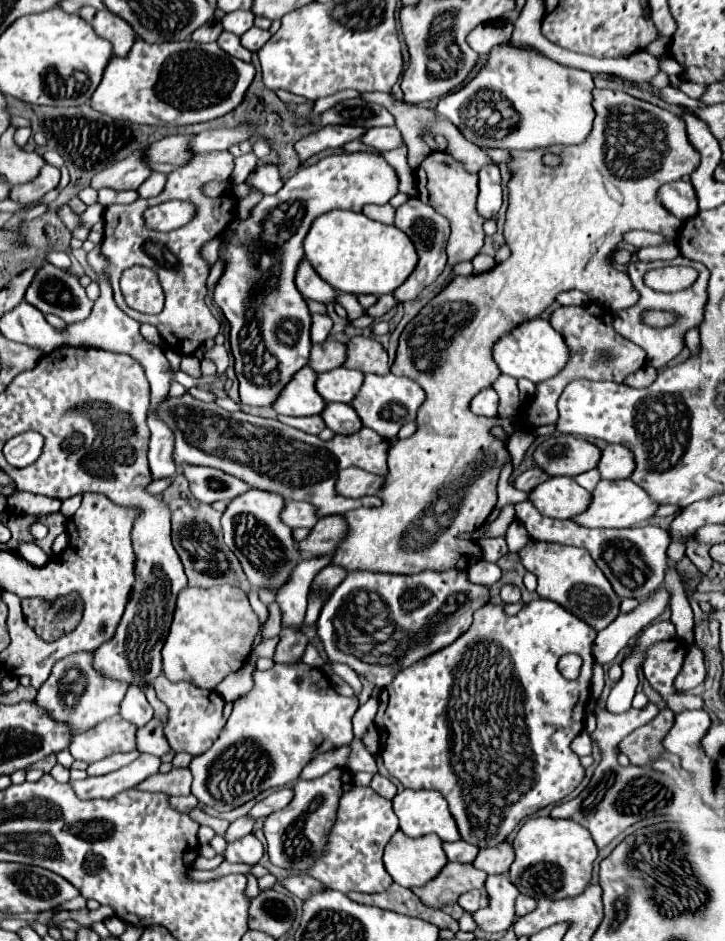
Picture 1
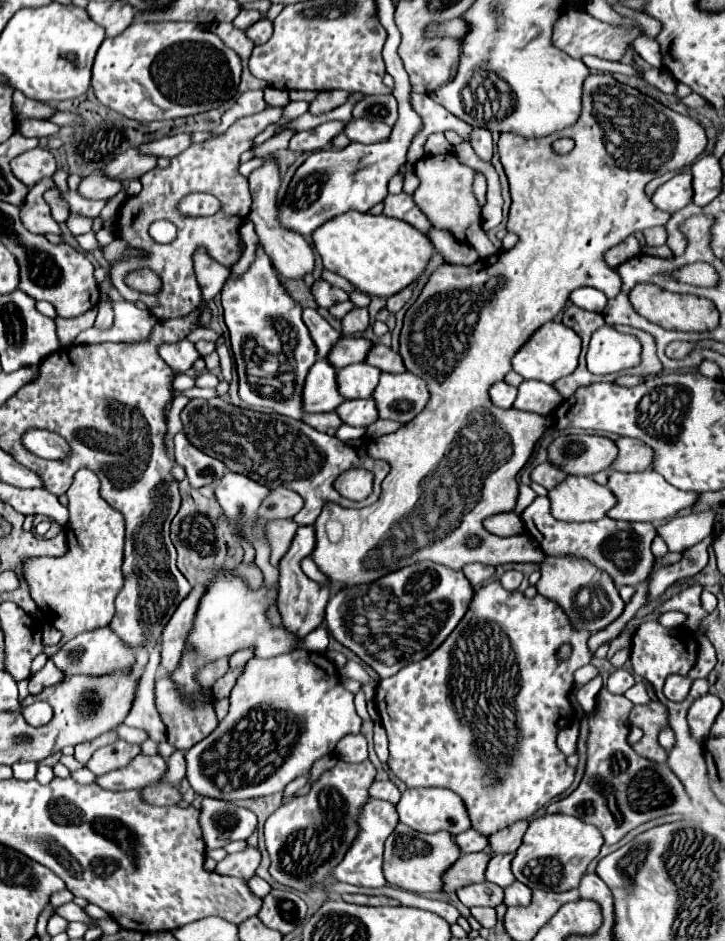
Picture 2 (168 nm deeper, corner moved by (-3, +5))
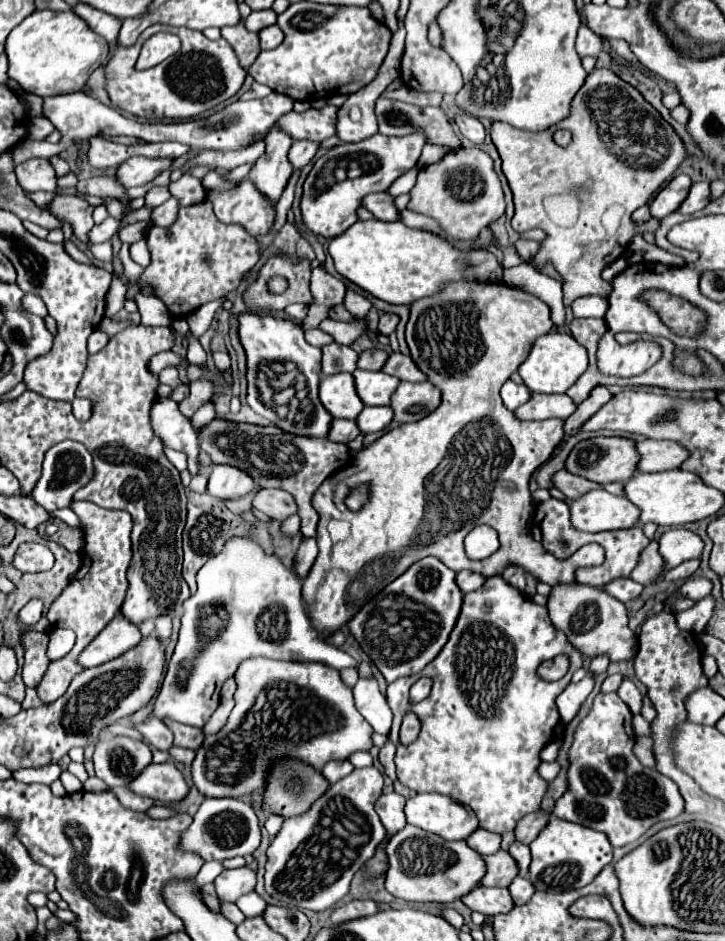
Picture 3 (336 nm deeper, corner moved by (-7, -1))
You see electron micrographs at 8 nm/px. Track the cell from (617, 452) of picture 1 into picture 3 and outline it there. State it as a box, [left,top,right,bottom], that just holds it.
[636,439,690,473]

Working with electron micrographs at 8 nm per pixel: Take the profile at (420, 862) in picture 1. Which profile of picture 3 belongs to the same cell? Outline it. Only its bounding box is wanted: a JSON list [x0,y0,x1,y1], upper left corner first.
[386,825,486,903]

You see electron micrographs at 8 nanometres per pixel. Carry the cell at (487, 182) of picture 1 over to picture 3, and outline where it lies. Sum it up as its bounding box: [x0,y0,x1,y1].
[454,111,486,143]

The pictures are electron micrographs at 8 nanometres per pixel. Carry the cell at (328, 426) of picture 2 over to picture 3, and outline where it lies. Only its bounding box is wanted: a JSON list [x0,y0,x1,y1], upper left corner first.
[328,419,360,445]

